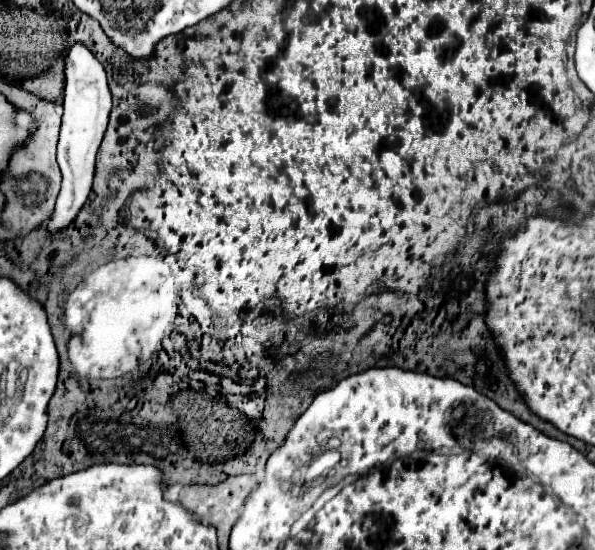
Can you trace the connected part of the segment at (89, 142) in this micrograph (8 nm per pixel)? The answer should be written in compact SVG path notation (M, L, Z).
M83 45L71 47L65 57L63 121L61 121L59 149L57 149L57 163L63 175L63 183L61 183L61 193L57 197L53 217L47 223L49 233L57 233L69 227L89 197L93 171L95 171L95 155L101 145L103 133L107 129L109 111L111 111L111 91L107 87L107 75L103 65L95 59L95 55L87 47Z

